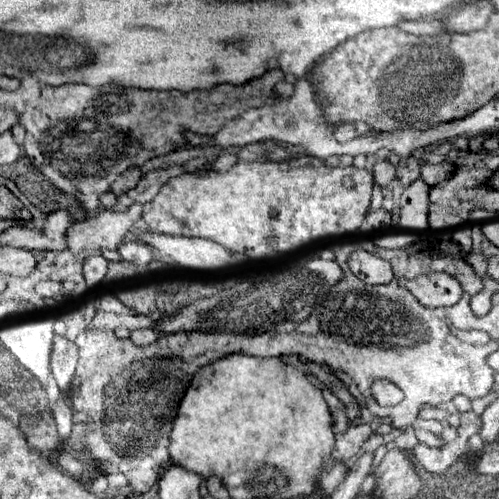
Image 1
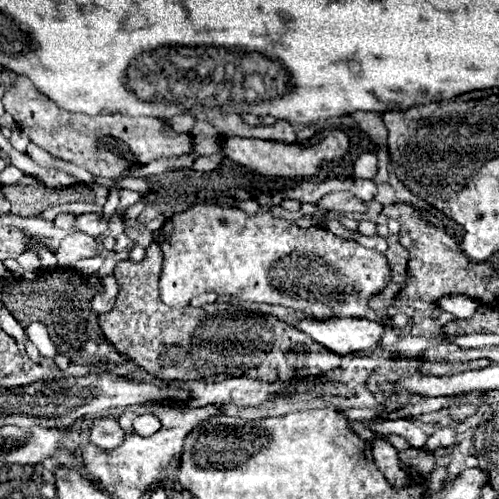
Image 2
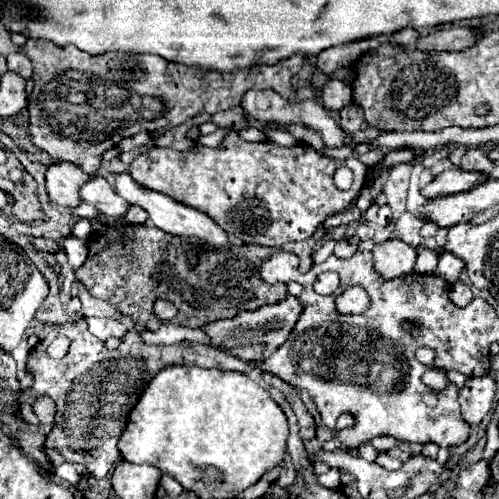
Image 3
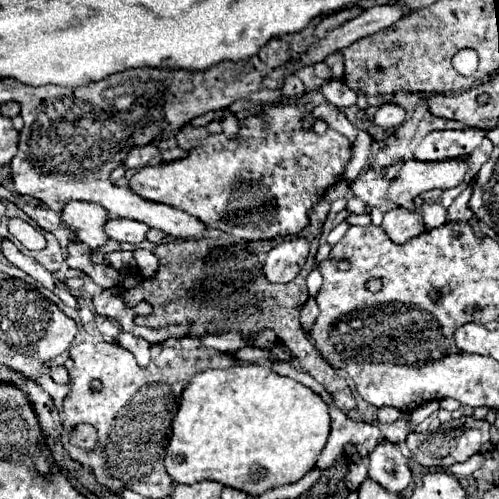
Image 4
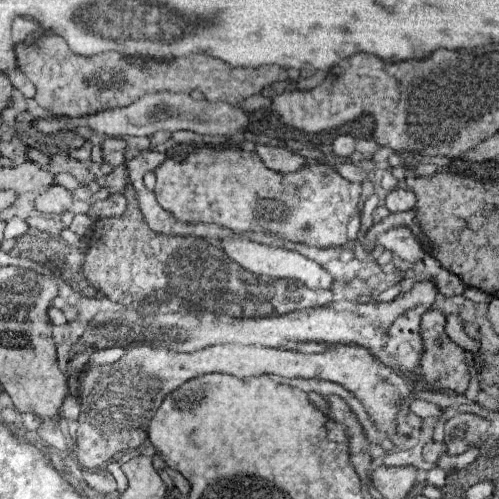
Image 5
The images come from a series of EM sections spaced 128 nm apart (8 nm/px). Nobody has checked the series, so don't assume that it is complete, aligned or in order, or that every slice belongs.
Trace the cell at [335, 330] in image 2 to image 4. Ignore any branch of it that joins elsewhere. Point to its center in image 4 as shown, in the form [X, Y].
[74, 138]

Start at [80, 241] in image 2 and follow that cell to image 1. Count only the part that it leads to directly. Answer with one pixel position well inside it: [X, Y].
[18, 263]

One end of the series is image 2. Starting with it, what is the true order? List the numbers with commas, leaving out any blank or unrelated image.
2, 5, 1, 3, 4

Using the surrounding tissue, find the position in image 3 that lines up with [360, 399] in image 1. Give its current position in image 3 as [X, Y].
[326, 423]

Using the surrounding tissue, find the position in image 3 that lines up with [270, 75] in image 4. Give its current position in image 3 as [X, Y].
[292, 83]

